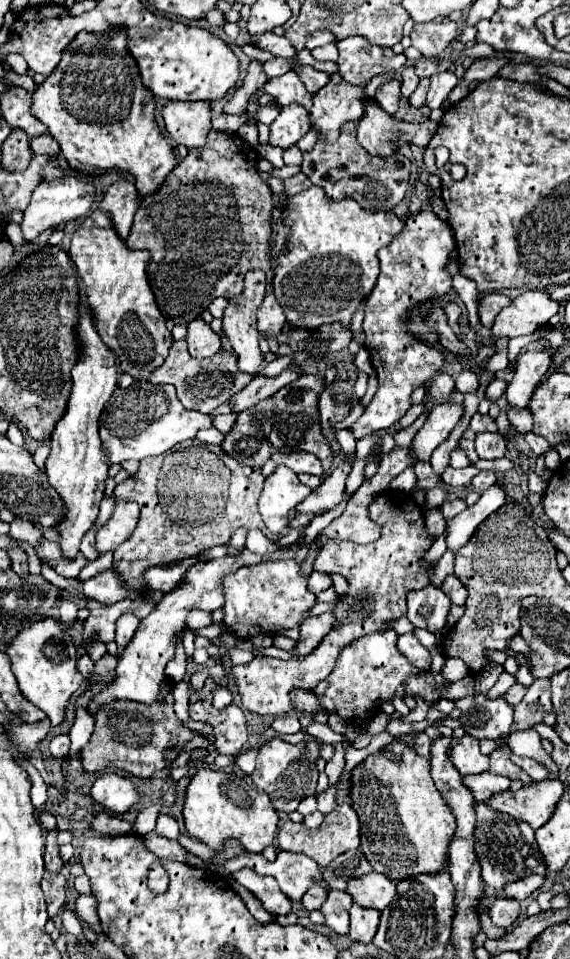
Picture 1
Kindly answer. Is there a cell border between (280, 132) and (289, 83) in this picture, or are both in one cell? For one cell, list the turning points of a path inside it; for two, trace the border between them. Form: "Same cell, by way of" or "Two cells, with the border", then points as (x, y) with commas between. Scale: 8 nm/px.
Two cells, with the border (281, 107), (286, 107), (290, 104), (299, 104), (302, 105), (306, 110), (308, 110)

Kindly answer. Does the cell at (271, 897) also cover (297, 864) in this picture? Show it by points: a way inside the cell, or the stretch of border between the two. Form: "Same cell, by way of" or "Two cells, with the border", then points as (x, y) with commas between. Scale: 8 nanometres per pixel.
Two cells, with the border (226, 878), (241, 869), (251, 868), (259, 875), (274, 877), (281, 891), (292, 902)

